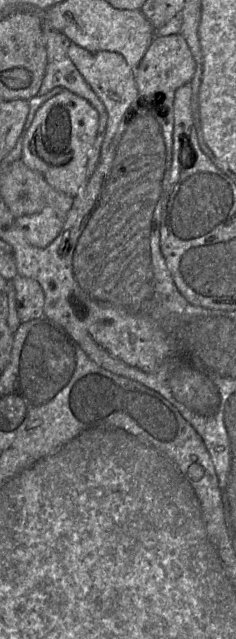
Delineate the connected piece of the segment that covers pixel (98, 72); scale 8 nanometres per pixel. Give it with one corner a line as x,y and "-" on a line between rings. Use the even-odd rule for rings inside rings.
74,43
68,48
68,56
106,109
107,126
101,146
102,157
108,150
123,115
137,97
135,69
127,64
121,54
111,51
88,51

